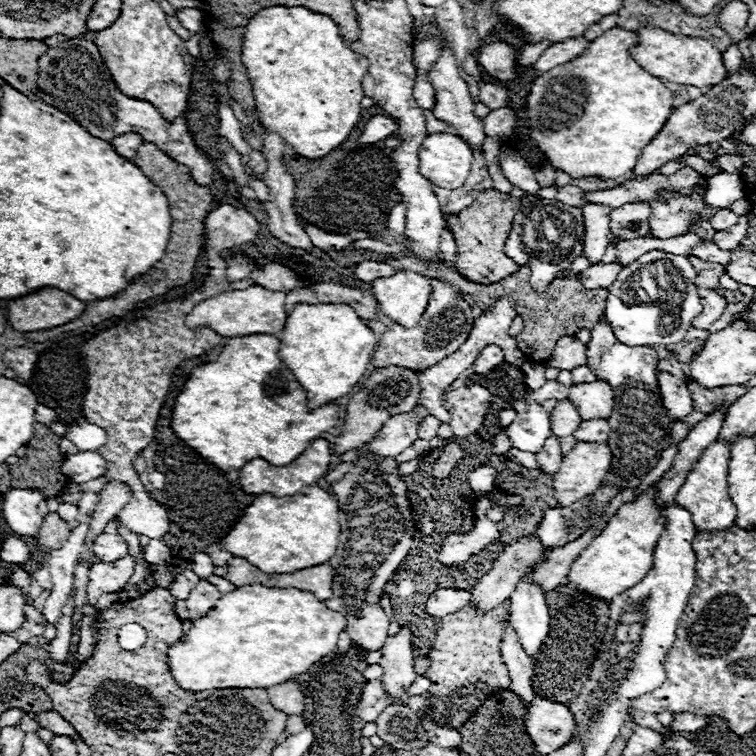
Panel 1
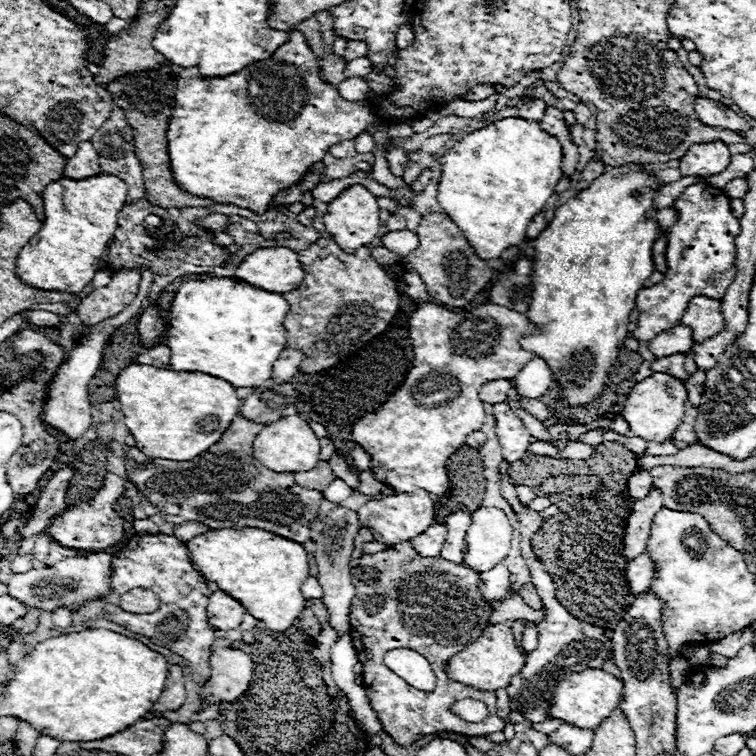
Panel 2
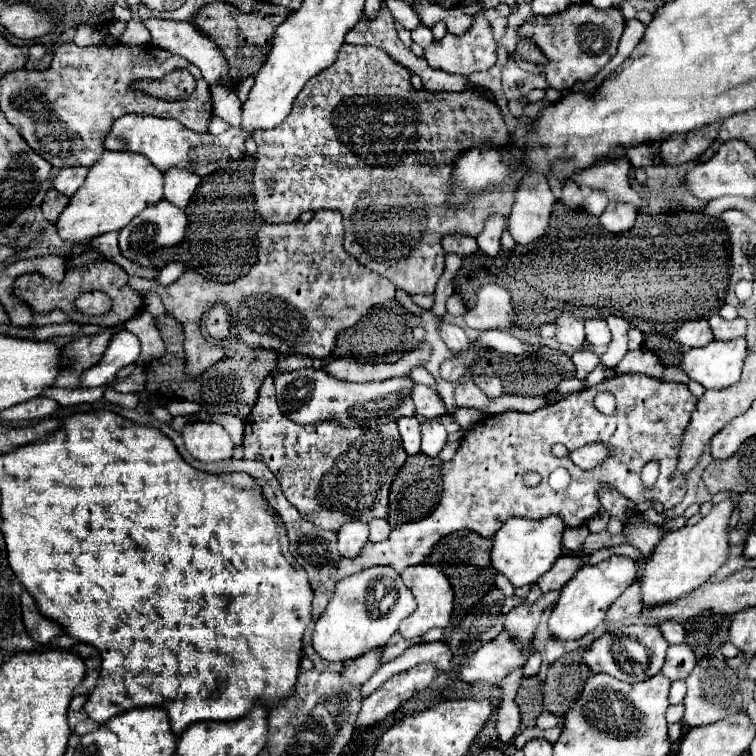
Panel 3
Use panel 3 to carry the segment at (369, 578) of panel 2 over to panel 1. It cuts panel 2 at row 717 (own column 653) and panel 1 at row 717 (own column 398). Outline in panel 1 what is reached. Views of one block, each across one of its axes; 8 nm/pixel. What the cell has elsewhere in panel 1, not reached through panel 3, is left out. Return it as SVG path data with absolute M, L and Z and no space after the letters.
M534 698L526 708L526 732L540 754L550 754L564 746L574 730L574 718L566 704Z

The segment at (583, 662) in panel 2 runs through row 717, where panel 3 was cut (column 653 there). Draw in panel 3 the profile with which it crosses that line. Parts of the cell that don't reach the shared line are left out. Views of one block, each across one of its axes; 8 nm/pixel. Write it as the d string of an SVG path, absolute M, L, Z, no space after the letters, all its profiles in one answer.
M612 488L600 490L600 502L612 518L624 524L622 534L626 536L628 544L632 544L634 548L642 552L642 558L648 556L656 548L656 544L662 540L662 536L666 534L662 526L646 520L634 502L628 502L628 498L624 498Z

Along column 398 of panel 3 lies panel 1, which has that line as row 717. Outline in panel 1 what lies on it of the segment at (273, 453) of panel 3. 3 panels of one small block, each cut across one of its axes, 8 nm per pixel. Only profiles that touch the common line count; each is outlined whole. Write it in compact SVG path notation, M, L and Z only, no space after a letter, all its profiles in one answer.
M510 600L490 610L486 616L476 616L468 604L460 612L442 618L442 628L430 650L432 664L426 670L426 676L432 680L432 692L440 696L432 708L434 720L450 724L452 728L460 728L492 692L510 690L510 676L506 672L506 664L500 658L498 646L502 640L502 624L508 606Z

